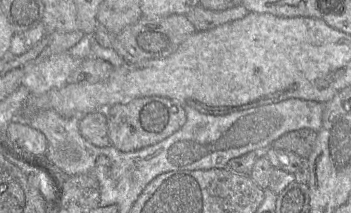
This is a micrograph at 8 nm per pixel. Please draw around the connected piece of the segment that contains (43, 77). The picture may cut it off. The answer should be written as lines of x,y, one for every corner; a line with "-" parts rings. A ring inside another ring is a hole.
63,52
40,63
28,64
24,69
22,85
29,90
30,95
42,95
60,89
66,85
67,78
82,60

